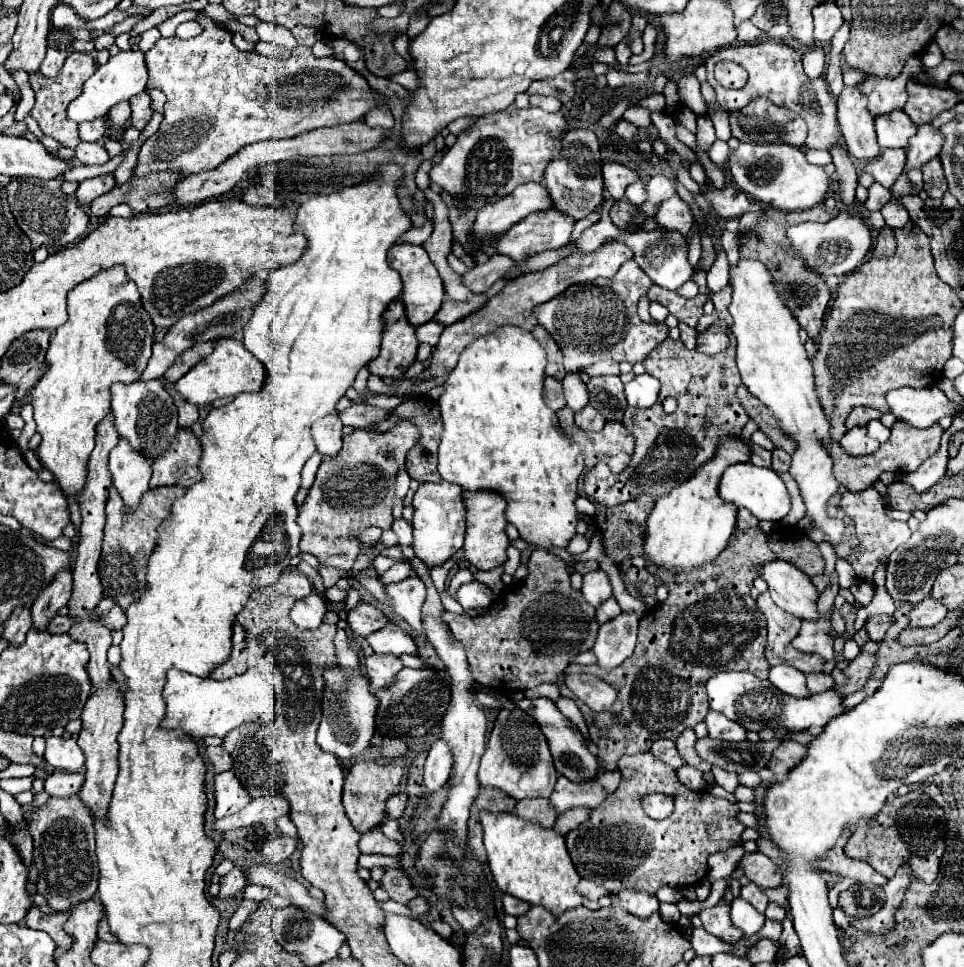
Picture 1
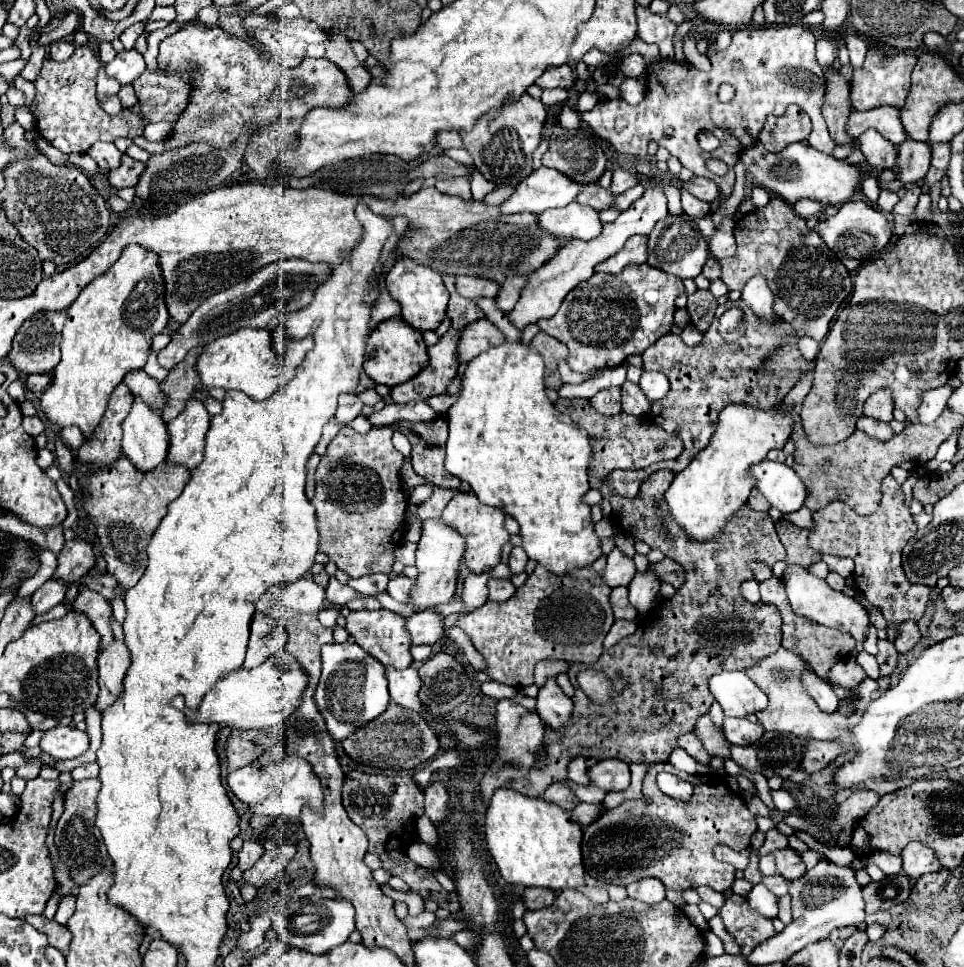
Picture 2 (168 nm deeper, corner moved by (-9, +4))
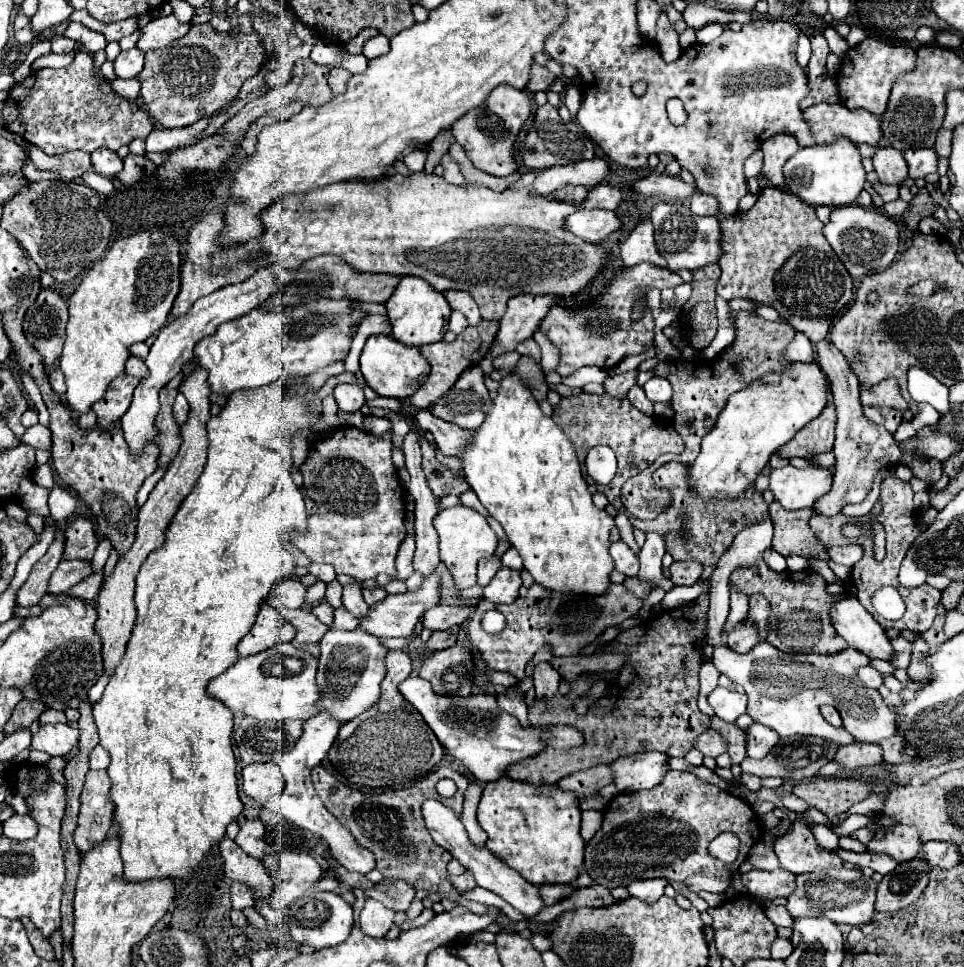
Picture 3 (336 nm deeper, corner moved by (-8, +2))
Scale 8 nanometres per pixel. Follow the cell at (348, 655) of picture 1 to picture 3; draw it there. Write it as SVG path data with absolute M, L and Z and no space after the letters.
M339 606L339 608L335 610L333 628L339 628L339 630L353 630L357 624L359 624L359 622L355 620L355 616L351 616L351 614L347 612L347 608Z

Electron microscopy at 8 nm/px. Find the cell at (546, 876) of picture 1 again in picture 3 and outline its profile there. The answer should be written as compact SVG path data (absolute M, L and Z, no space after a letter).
M503 776L485 784L477 820L489 834L487 848L531 884L569 884L577 878L585 840L579 834L581 810L573 792L563 792L557 784L533 786Z

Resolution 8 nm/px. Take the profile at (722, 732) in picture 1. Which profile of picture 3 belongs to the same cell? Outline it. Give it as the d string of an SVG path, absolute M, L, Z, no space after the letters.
M751 724L747 728L747 756L749 758L763 758L767 752L779 742L779 734L773 728L763 724Z

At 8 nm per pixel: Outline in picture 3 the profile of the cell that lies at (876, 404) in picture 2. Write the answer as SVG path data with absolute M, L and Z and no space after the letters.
M887 378L875 386L861 384L861 402L865 404L885 404L897 408L901 412L907 410L907 402L899 392L899 382L895 378Z

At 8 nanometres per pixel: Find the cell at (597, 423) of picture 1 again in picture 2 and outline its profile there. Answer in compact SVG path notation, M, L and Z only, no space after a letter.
M606 388L606 390L600 390L594 398L590 398L590 404L596 412L604 414L604 416L614 416L614 414L620 414L622 412L622 406L620 406L620 388Z

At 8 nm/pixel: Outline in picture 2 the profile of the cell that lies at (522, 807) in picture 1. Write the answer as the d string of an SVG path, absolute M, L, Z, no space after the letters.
M554 782L546 788L546 792L542 794L544 800L548 800L550 804L556 804L560 806L562 810L572 810L576 804L578 804L578 798L572 796L572 792L568 790L568 786L564 782Z

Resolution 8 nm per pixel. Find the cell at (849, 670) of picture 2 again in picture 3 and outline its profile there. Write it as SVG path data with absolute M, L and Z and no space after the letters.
M873 666L859 668L859 680L869 688L879 688L883 684L883 674L877 672Z

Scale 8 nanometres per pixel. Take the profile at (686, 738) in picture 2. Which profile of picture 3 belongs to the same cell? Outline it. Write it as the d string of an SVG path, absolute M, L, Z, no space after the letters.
M707 730L703 732L697 742L695 742L695 748L703 752L703 756L713 756L717 758L719 754L723 754L727 750L727 740L723 740L723 736L719 736L719 732L715 730Z

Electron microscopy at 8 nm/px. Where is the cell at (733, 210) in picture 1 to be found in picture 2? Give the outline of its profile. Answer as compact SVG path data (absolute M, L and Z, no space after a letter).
M694 176L690 182L684 182L682 188L686 188L696 198L700 198L704 202L710 202L710 204L716 204L720 200L718 186L712 180L708 180L708 178L696 178Z

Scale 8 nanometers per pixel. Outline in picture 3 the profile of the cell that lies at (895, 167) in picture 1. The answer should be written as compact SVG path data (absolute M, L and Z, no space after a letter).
M921 148L921 150L905 150L903 152L907 164L909 164L909 176L913 180L925 178L927 174L937 172L937 152L933 148Z

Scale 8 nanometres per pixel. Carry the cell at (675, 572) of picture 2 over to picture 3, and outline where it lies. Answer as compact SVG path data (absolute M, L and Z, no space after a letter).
M697 560L673 562L669 572L671 572L671 580L675 586L693 586L701 578L703 566Z

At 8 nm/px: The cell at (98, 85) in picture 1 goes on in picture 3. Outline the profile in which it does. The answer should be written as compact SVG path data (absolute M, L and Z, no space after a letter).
M133 48L127 52L121 52L115 60L115 74L119 78L135 78L143 70L143 50Z

